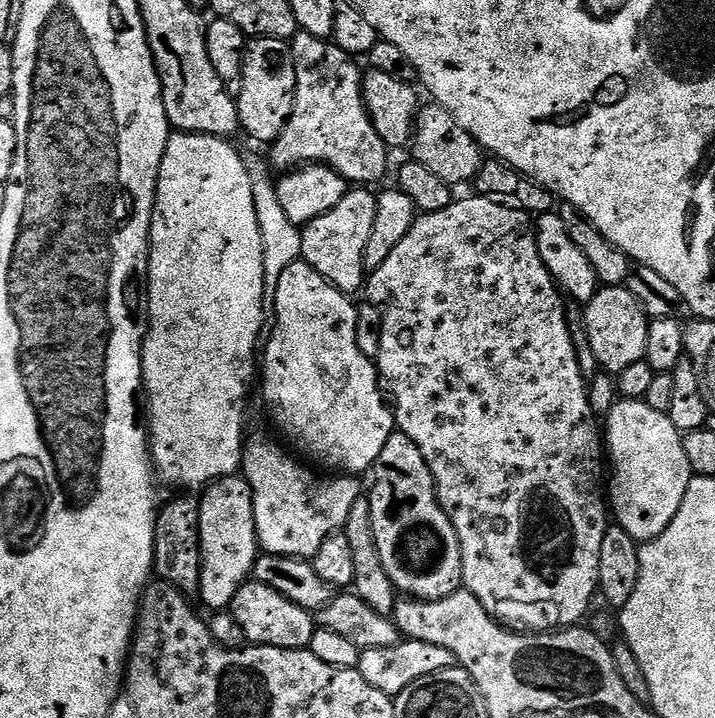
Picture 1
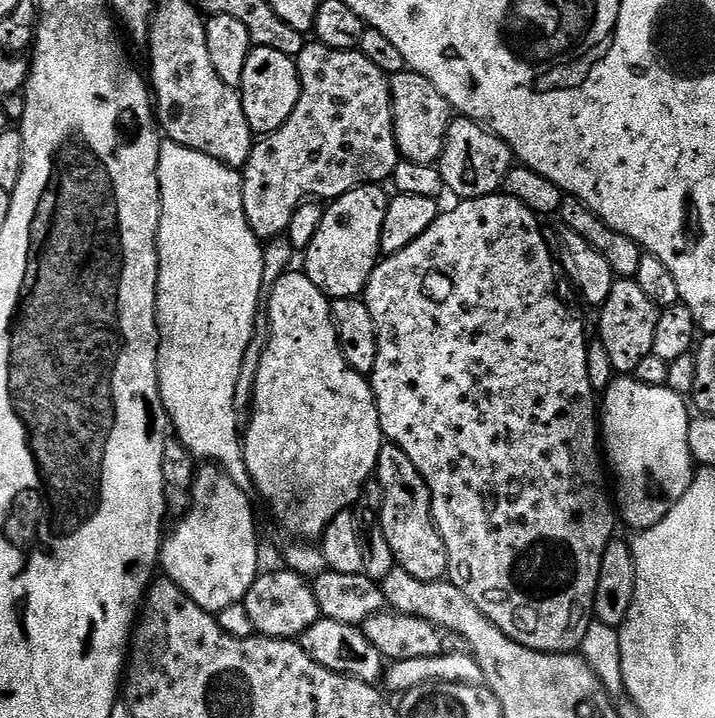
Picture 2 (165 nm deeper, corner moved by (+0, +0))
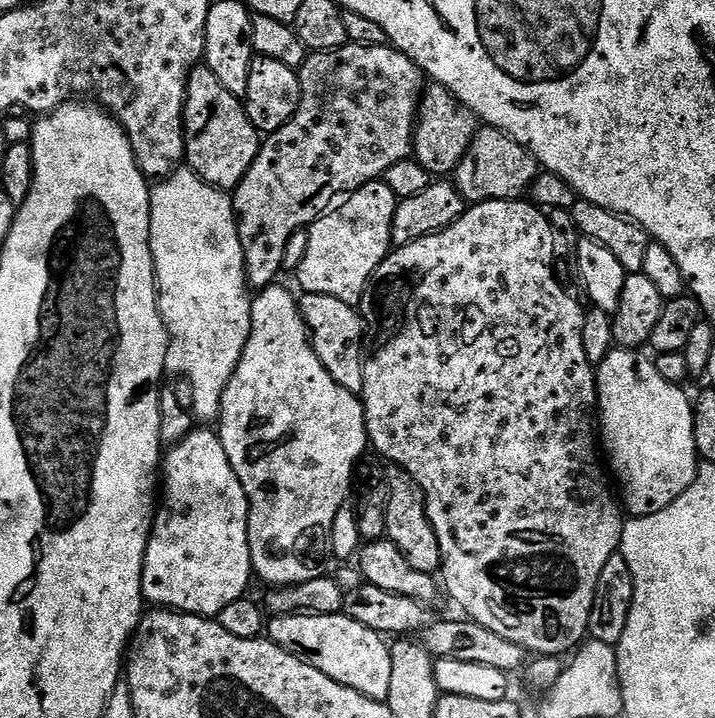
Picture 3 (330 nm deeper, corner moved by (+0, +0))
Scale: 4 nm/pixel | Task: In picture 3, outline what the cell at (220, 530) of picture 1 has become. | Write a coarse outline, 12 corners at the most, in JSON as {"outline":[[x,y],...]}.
{"outline":[[219,435],[162,460],[149,605],[215,618],[254,580]]}

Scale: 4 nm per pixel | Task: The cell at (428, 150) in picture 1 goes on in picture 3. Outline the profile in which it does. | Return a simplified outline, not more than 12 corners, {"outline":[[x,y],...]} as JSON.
{"outline":[[481,127],[454,183],[469,205],[518,200],[536,157]]}

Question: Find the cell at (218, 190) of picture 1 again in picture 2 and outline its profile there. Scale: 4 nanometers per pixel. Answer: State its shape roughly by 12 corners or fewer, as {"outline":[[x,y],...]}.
{"outline":[[165,139],[158,382],[246,493],[239,367],[264,244],[237,169]]}

